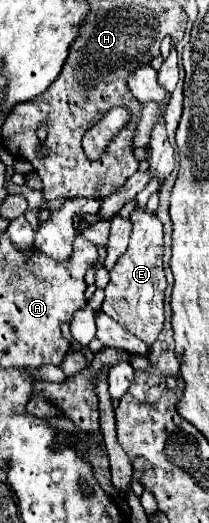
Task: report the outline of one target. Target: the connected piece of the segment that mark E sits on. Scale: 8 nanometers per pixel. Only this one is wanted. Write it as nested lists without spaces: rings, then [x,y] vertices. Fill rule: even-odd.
[[[134,210],[132,216],[132,234],[128,250],[116,260],[114,268],[110,270],[110,282],[104,288],[104,302],[102,312],[116,320],[124,330],[134,332],[146,344],[154,344],[162,324],[164,324],[164,290],[166,278],[162,268],[162,254],[164,254],[164,232],[162,222],[156,214],[146,210]]]

